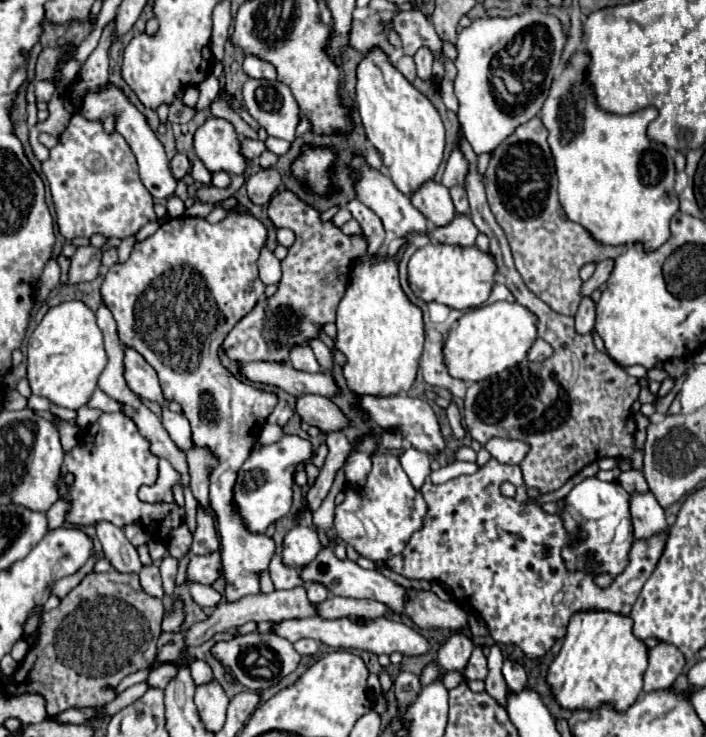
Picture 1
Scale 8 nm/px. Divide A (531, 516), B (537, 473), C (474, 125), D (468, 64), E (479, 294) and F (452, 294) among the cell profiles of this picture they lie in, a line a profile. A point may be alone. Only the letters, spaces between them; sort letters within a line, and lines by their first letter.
A
B
C D
E F

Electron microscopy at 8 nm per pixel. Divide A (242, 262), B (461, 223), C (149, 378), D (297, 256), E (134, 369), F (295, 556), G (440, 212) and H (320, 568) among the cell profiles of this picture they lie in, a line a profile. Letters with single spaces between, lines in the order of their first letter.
A
B
C E
D
F
G
H

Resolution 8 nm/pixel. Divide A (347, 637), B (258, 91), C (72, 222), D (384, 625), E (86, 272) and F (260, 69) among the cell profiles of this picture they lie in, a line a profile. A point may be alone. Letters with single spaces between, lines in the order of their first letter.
A D
B
C
E
F

